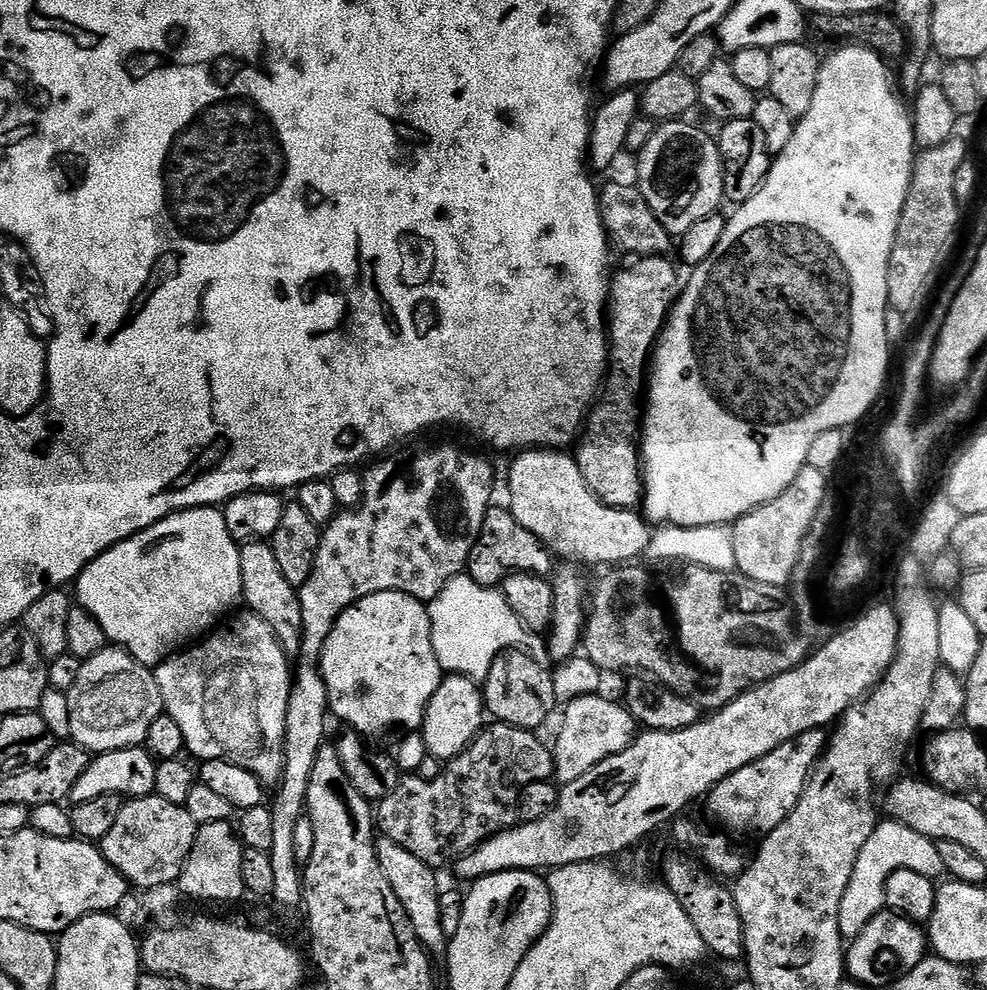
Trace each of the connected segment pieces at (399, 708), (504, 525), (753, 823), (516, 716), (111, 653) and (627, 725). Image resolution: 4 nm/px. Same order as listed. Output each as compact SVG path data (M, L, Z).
M404 592L370 594L351 604L334 622L318 663L326 682L331 715L345 720L349 729L361 734L392 728L395 724L408 728L404 730L419 729L424 723L424 711L442 679L442 669L432 645L428 604Z
M493 506L486 514L486 522L482 522L482 530L474 542L474 550L470 550L466 575L471 580L495 588L503 585L504 580L512 572L529 572L535 576L548 576L551 573L553 553L526 526L521 526L518 518L514 518L511 508Z
M821 729L806 730L790 742L770 750L750 766L742 766L722 782L718 782L706 797L708 812L717 820L725 833L760 832L767 834L776 829L792 813L802 798L808 777L816 767L826 747L826 736Z
M507 648L499 652L490 666L490 674L482 681L484 707L493 721L515 728L540 730L548 715L558 708L554 676L539 664L533 653L523 648Z
M106 646L101 652L85 660L82 674L78 674L78 682L74 682L74 686L67 693L71 739L92 754L143 745L146 730L150 730L150 722L154 722L154 718L158 718L164 712L164 699L156 681L155 671L144 664L139 664L119 646Z
M593 694L571 700L563 709L564 721L554 743L554 776L561 785L582 778L598 762L626 750L638 735L638 725L623 703L615 704L603 694Z

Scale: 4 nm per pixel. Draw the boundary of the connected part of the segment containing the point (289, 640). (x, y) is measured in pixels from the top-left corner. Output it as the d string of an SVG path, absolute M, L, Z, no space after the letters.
M250 540L240 544L240 561L242 562L243 603L271 626L284 651L289 654L299 653L302 638L302 606L300 593L286 580L278 566L271 543L263 540Z

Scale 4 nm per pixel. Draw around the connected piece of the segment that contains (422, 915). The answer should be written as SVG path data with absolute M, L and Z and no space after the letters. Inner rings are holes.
M383 838L377 839L376 857L382 866L382 874L386 874L386 882L390 882L390 890L398 894L398 902L402 902L402 910L406 910L406 918L410 918L410 926L421 946L433 957L443 957L448 951L450 938L442 930L442 916L438 914L442 885L436 881L437 869L422 862L422 858L414 858L410 850L402 850L398 842Z

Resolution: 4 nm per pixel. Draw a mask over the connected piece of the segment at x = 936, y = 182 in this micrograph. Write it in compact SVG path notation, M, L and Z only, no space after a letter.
M960 138L942 142L942 146L923 149L917 155L888 267L888 302L895 311L896 308L900 312L916 312L920 307L923 309L937 291L949 267L948 259L952 251L953 256L957 251L956 227L960 224L962 205L956 201L954 178L958 174L958 166L962 166L969 156L967 146Z

